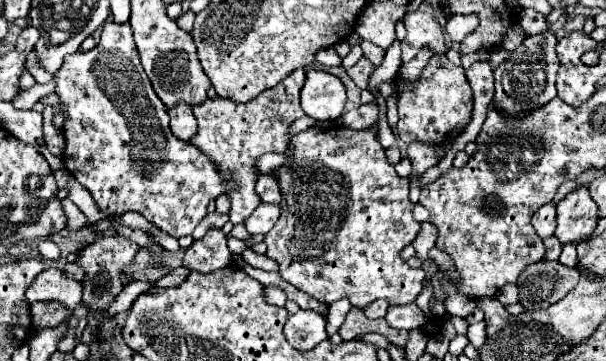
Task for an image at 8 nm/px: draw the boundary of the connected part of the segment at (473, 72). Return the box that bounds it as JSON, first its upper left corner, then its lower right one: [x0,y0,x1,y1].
[447,62,495,156]

